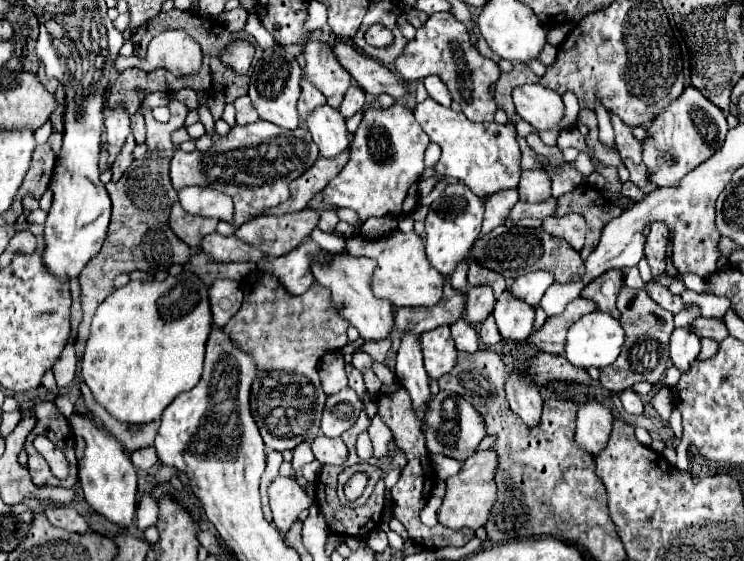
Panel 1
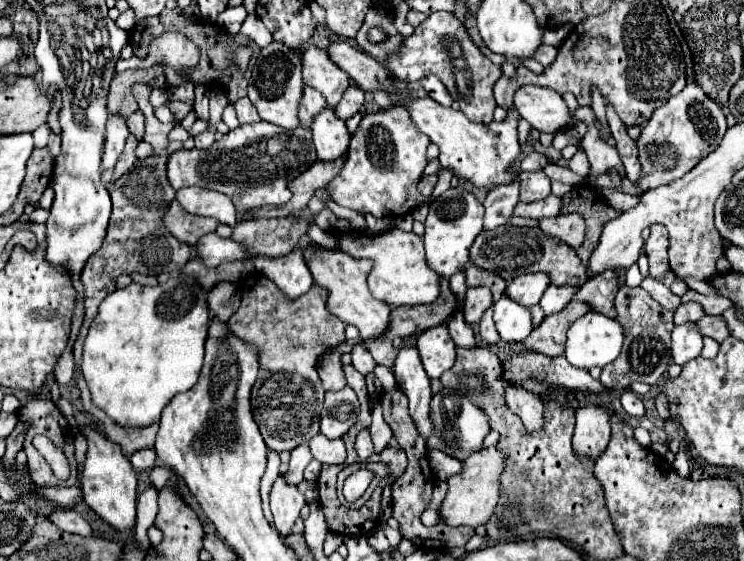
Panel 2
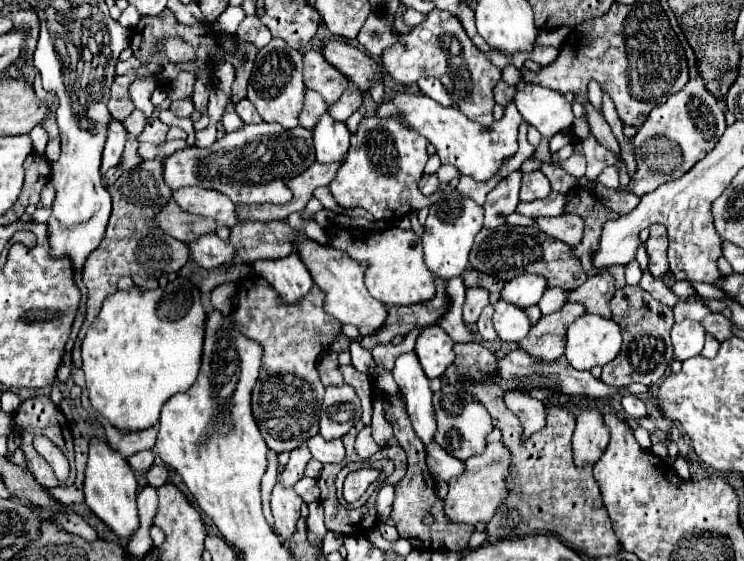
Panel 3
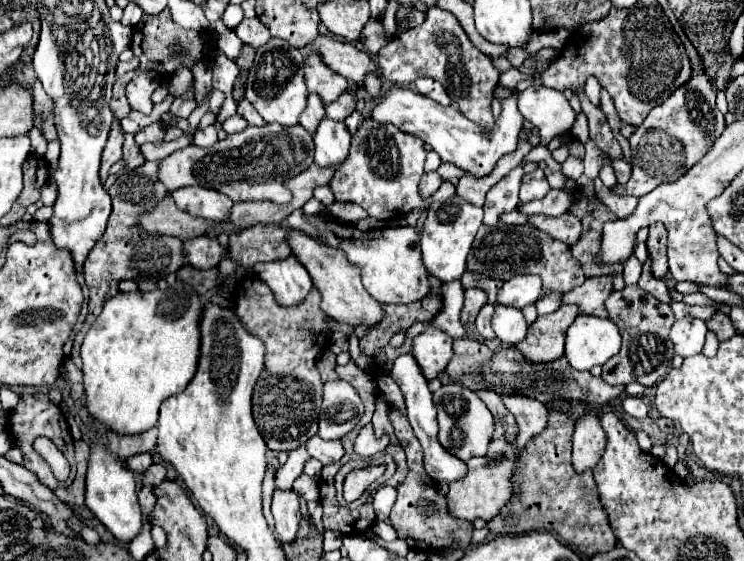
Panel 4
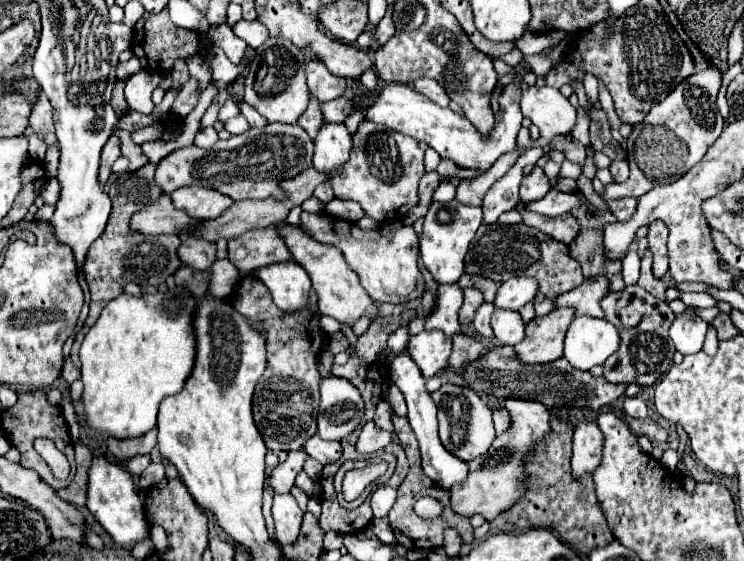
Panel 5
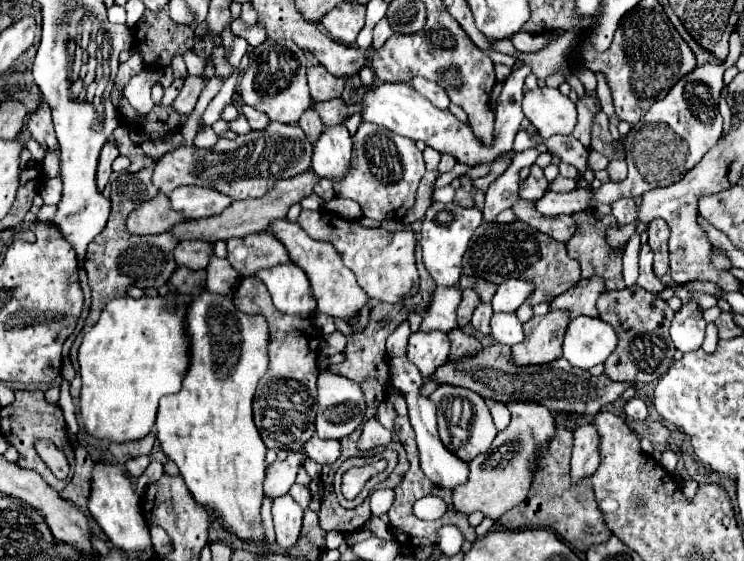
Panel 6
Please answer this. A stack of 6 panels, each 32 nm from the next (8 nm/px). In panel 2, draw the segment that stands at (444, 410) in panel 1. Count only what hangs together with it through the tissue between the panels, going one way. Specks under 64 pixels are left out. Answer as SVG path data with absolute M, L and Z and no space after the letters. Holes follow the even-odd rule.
M442 388L438 394L434 394L430 402L430 420L434 424L432 434L426 440L426 446L430 450L440 450L446 452L448 456L464 462L470 454L478 452L482 448L484 436L490 432L488 426L488 416L476 408L462 392L454 392L448 388Z

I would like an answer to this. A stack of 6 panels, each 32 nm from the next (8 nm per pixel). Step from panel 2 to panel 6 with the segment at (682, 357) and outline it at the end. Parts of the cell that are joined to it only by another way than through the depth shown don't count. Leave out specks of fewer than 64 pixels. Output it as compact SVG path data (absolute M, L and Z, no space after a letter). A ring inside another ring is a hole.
M688 302L682 306L682 310L674 316L670 326L670 338L674 346L686 354L694 352L702 346L706 334L706 322L702 318L702 308L694 302Z

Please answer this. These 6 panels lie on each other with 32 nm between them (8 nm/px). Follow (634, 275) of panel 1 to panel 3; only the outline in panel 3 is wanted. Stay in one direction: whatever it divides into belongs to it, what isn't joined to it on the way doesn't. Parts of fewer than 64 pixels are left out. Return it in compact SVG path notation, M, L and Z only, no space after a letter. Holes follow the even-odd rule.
M636 260L625 266L625 280L627 285L638 285L641 277L642 271Z

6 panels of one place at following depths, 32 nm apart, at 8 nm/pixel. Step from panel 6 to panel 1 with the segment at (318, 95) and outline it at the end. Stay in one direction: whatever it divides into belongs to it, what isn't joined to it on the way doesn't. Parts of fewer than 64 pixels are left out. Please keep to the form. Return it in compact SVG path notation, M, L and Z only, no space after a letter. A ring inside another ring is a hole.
M310 40L304 48L306 56L306 78L326 96L332 108L338 108L344 100L352 76L336 60L332 46L320 40Z

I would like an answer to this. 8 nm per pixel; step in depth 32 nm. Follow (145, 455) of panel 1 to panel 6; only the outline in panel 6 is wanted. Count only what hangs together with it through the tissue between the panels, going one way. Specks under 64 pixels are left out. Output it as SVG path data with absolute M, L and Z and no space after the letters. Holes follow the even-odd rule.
M138 456L136 460L128 460L128 462L126 462L126 472L128 472L132 478L138 478L138 476L146 470L148 464L150 464L150 456Z

